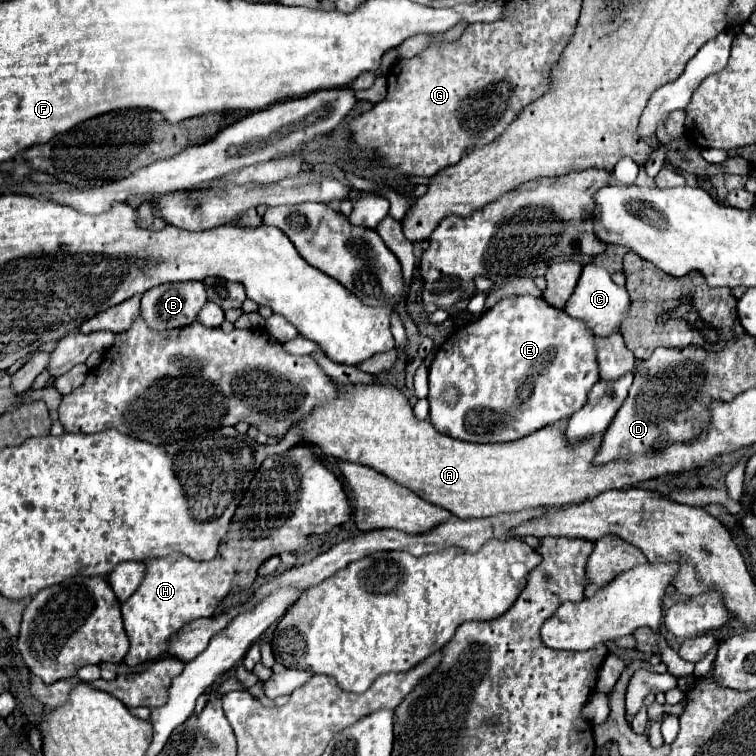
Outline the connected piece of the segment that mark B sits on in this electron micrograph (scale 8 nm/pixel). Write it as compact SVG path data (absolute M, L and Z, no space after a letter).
M171 282L171 284L161 284L155 286L153 290L147 290L141 298L141 316L145 324L151 330L173 330L173 328L183 328L193 324L197 312L203 308L207 302L205 296L205 286L203 282Z

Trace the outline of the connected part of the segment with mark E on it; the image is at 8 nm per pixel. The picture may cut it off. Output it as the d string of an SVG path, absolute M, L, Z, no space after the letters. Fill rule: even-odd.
M509 296L509 298L503 298L501 302L497 302L493 308L489 308L487 312L483 312L481 318L473 320L473 322L467 322L465 326L461 326L459 330L455 330L437 350L433 362L431 362L431 368L429 368L429 406L431 406L431 414L429 414L429 420L431 424L447 434L447 436L453 436L457 440L465 440L465 442L479 442L479 444L487 444L487 442L513 442L513 440L521 440L549 424L555 424L559 420L567 420L569 416L573 416L577 410L581 410L587 402L587 394L589 390L593 388L593 384L599 382L599 368L597 368L597 346L595 346L595 334L589 330L589 326L585 322L581 322L579 318L573 318L569 314L565 314L565 310L561 308L555 308L555 306L549 306L543 296ZM449 386L455 386L461 396L457 400L457 404L449 406L445 402L441 402L441 390L449 388Z

